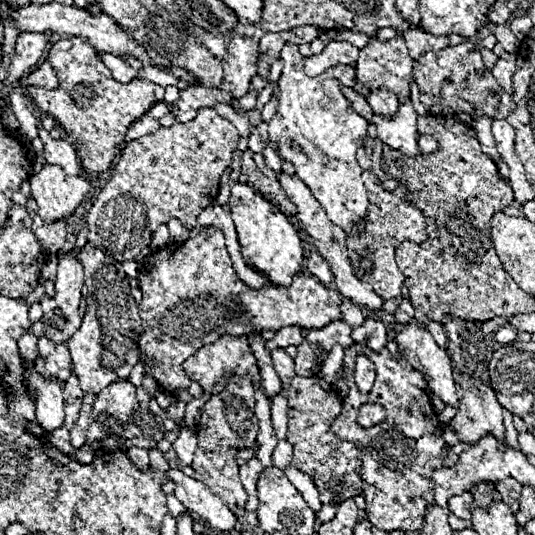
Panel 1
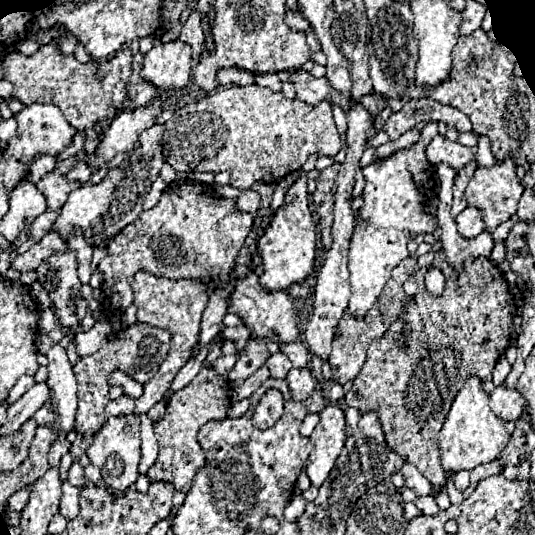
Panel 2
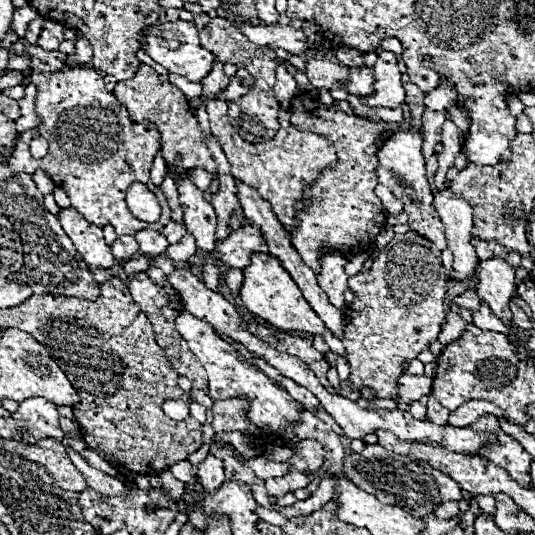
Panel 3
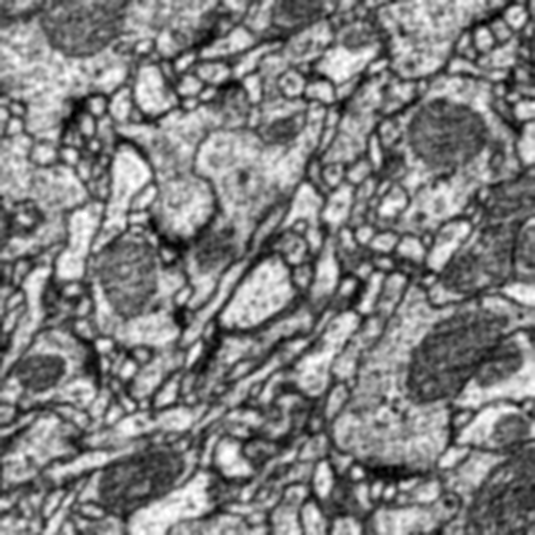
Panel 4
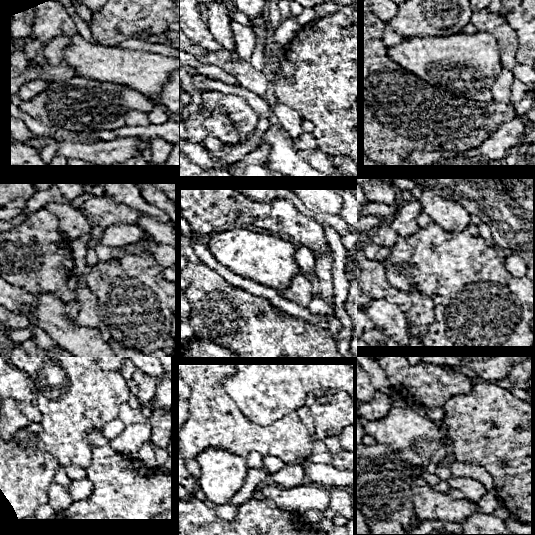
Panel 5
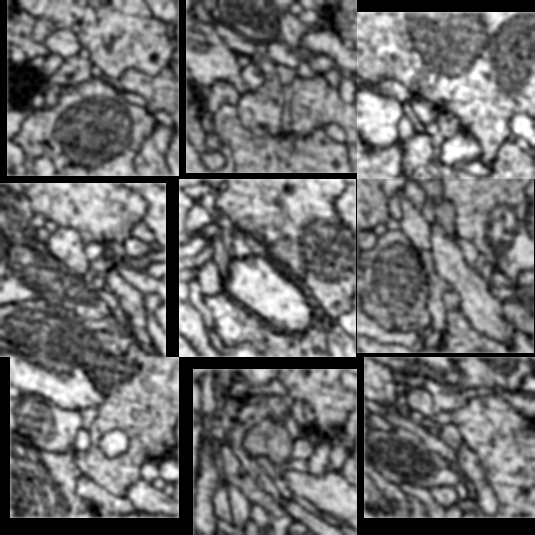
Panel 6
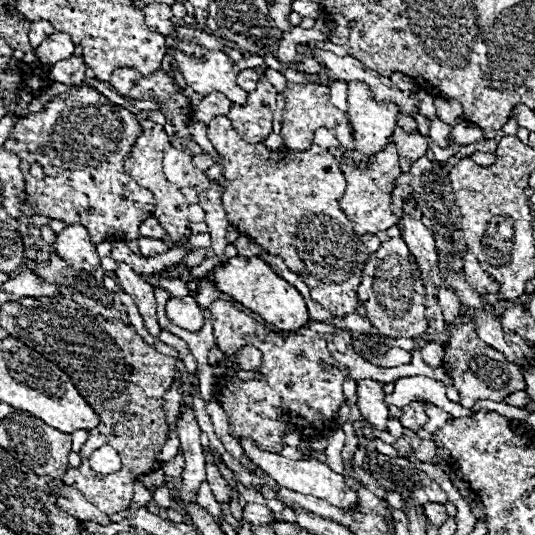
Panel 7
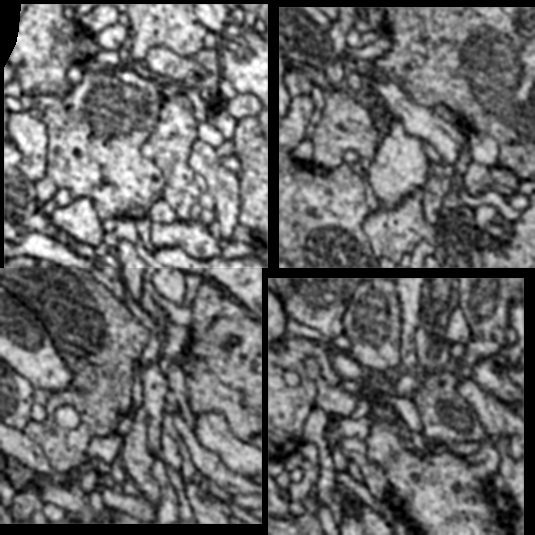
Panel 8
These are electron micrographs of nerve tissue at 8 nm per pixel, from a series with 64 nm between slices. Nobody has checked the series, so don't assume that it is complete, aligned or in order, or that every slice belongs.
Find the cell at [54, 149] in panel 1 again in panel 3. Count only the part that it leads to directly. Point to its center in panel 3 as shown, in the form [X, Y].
[519, 318]

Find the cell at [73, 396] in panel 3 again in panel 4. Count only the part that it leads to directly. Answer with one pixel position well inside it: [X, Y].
[512, 372]

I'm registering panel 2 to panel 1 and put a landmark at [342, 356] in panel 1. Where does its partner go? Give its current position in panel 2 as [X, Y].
[263, 383]

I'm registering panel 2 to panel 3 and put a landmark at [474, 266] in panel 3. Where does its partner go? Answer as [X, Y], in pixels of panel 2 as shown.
[168, 87]

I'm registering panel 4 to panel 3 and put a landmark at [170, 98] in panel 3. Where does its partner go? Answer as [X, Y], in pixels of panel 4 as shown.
[364, 98]

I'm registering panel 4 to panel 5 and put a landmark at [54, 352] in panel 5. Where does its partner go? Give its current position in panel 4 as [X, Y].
[42, 270]

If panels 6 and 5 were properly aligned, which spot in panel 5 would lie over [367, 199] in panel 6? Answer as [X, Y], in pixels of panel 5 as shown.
[192, 372]

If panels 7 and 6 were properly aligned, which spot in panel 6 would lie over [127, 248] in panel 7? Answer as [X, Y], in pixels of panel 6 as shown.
[114, 252]

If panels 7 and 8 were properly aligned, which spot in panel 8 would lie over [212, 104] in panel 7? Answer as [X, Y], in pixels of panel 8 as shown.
[245, 100]

